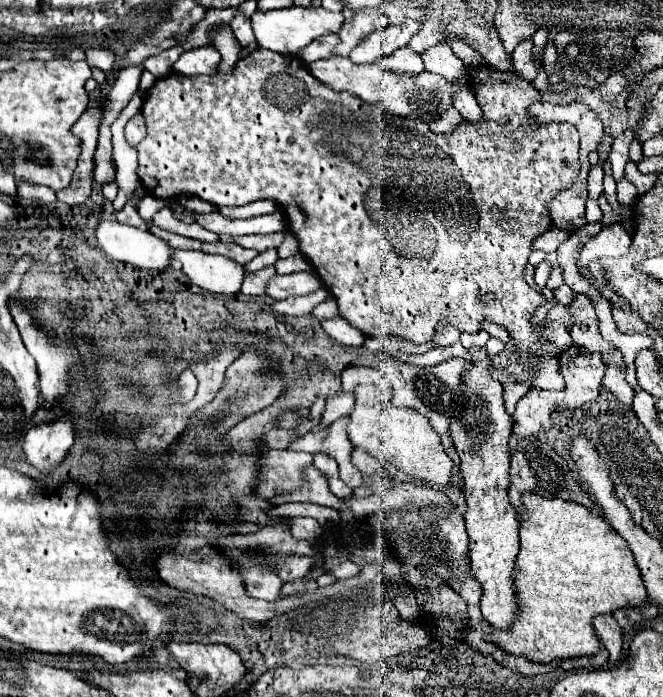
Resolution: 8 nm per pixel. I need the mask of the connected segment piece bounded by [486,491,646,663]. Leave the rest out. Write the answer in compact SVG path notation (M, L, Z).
M534 491L522 493L522 509L518 511L522 549L514 567L514 591L518 613L510 629L492 627L486 641L498 645L510 655L522 655L534 663L550 663L554 659L568 659L580 655L594 655L600 649L592 619L600 613L612 613L620 607L642 607L646 603L646 587L632 551L626 541L608 525L606 519L592 513L584 505L574 501L562 501L556 497L542 497Z

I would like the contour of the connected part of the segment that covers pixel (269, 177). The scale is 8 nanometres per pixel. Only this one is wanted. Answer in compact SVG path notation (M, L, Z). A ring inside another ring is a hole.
M258 47L254 53L250 53L246 59L240 59L238 65L234 67L234 73L218 73L218 75L192 75L184 77L178 73L170 73L166 77L156 79L156 83L146 91L144 95L144 105L142 105L142 117L146 123L146 137L138 143L138 179L142 187L160 199L174 199L180 195L196 195L208 203L214 203L218 207L222 205L246 205L256 199L274 199L278 205L284 209L290 231L298 237L300 241L300 251L308 257L308 261L314 265L314 271L320 275L324 281L324 287L332 293L332 297L338 303L338 313L362 331L364 335L374 335L374 337L400 337L400 339L410 339L410 341L430 341L434 327L438 321L446 319L450 325L454 325L460 331L478 331L482 319L492 319L494 323L500 323L506 327L510 337L514 339L514 345L518 349L526 351L526 361L528 367L536 365L536 359L542 363L542 345L540 345L540 335L534 325L530 325L530 317L538 305L544 303L544 297L538 293L541 288L534 281L535 268L530 264L526 265L530 247L532 243L551 225L551 218L547 210L547 202L552 197L552 193L560 193L562 189L570 187L580 171L580 161L578 161L578 131L574 125L568 123L552 123L544 127L528 127L528 123L534 119L528 109L530 105L542 101L544 93L556 93L562 95L566 93L566 83L560 81L556 85L548 85L544 91L538 91L532 81L526 81L514 71L496 71L484 63L479 68L466 71L468 85L482 109L482 121L480 123L470 123L462 121L458 127L450 133L432 133L424 121L416 119L406 119L398 115L390 115L386 111L386 181L374 179L374 175L362 175L354 163L346 163L346 159L340 159L338 155L348 155L354 157L354 137L328 137L328 115L334 111L332 117L332 133L342 127L354 127L354 119L362 119L366 111L362 111L362 101L354 97L354 103L346 99L346 93L338 93L326 83L318 81L314 75L310 75L306 63L302 59L292 57L292 55L280 55L274 51L268 51L264 47ZM494 95L500 95L500 101L494 101ZM506 127L516 127L514 131L508 133ZM480 293L494 293L496 299L492 305L484 305L480 301Z

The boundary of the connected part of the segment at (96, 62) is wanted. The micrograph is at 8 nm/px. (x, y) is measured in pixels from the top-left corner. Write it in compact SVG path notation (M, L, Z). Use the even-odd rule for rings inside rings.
M86 49L86 61L90 63L90 67L98 67L108 75L116 61L116 55L110 49Z

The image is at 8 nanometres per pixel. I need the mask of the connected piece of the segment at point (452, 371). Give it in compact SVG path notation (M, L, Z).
M384 352L374 353L376 355L376 367L384 378L390 383L393 389L392 404L394 407L414 407L416 411L420 411L424 417L430 419L432 427L438 431L438 435L442 437L442 443L448 451L450 457L454 457L454 463L458 467L458 457L456 451L452 449L452 441L450 441L450 433L448 433L448 425L450 425L450 405L454 399L458 399L458 391L462 389L462 371L466 371L470 367L469 362L463 358L452 358L434 367L416 367L410 365L409 355L398 353L389 355Z

